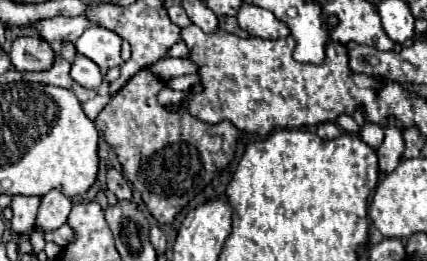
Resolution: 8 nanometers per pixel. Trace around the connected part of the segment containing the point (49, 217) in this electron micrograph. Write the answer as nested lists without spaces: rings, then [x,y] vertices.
[[[53,189],[41,197],[35,225],[39,225],[45,231],[59,229],[61,225],[67,223],[69,213],[71,213],[71,199],[65,197],[61,191]]]

